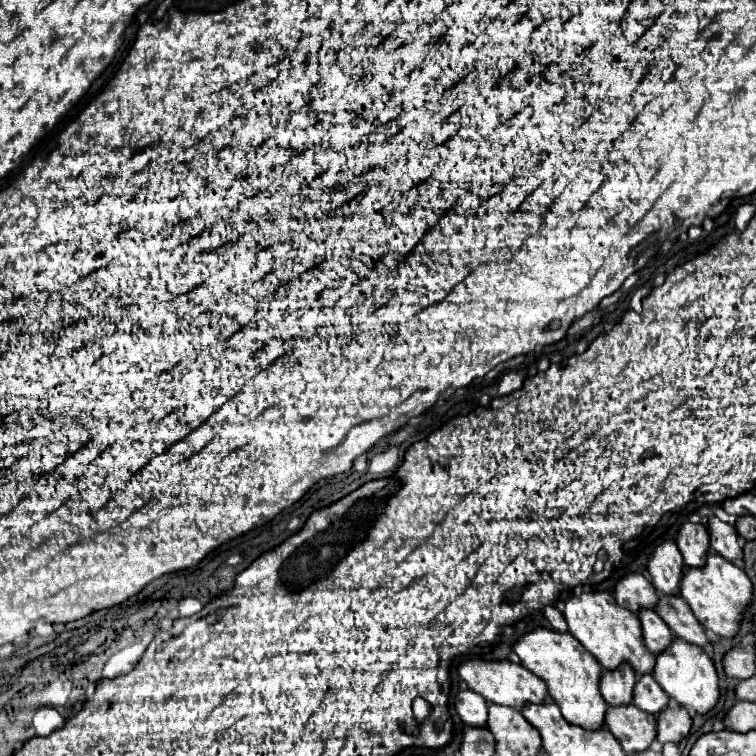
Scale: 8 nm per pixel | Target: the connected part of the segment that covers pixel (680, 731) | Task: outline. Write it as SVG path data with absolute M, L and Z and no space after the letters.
M670 704L666 712L658 716L658 742L664 746L668 742L682 742L684 736L690 734L692 728L692 714L688 710L678 708L678 704Z

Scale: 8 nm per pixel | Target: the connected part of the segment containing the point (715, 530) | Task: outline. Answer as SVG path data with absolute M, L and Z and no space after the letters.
M714 516L714 518L710 518L708 528L712 530L710 532L710 546L712 546L712 550L716 550L716 554L720 554L722 558L726 558L730 562L742 560L742 548L740 548L738 534L736 534L734 526L720 522Z

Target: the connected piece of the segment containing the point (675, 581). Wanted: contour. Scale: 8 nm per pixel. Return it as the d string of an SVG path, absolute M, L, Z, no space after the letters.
M672 540L656 546L654 554L648 560L648 572L652 576L652 584L660 594L678 596L680 580L684 576L684 560L678 552L678 546Z

